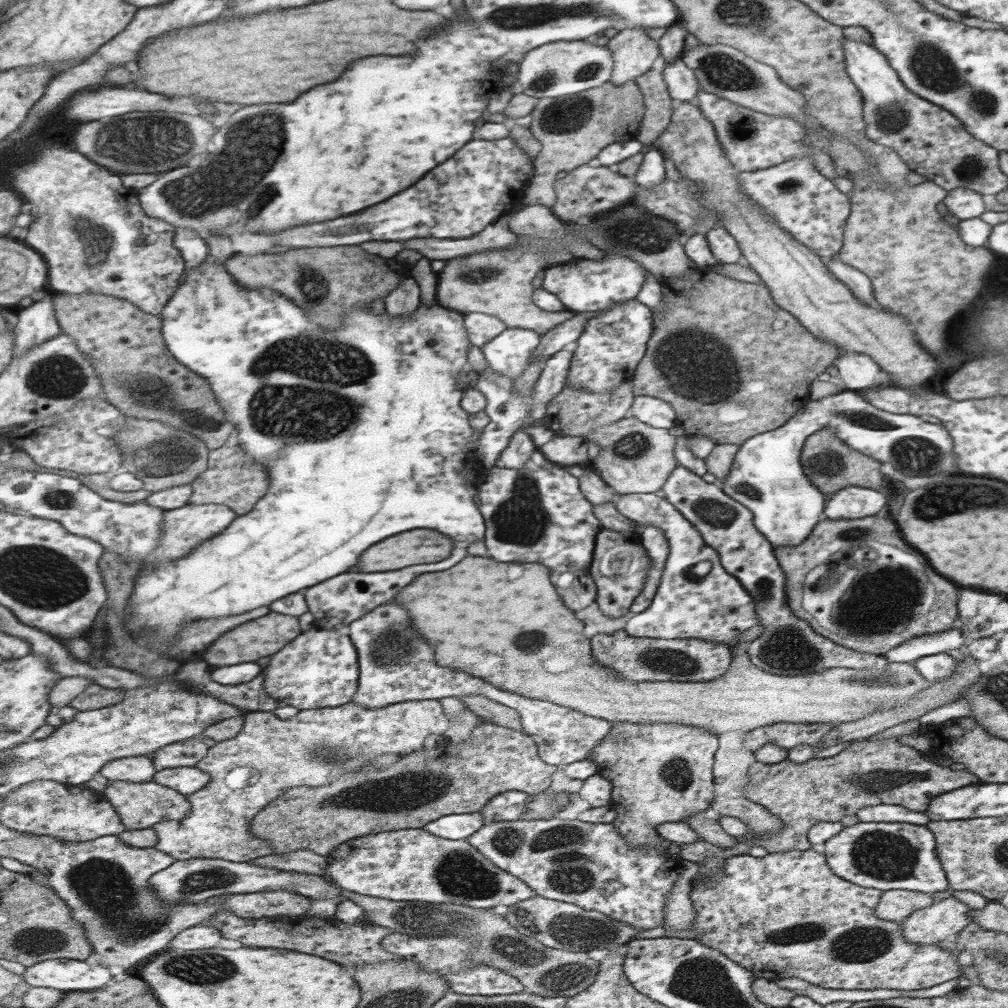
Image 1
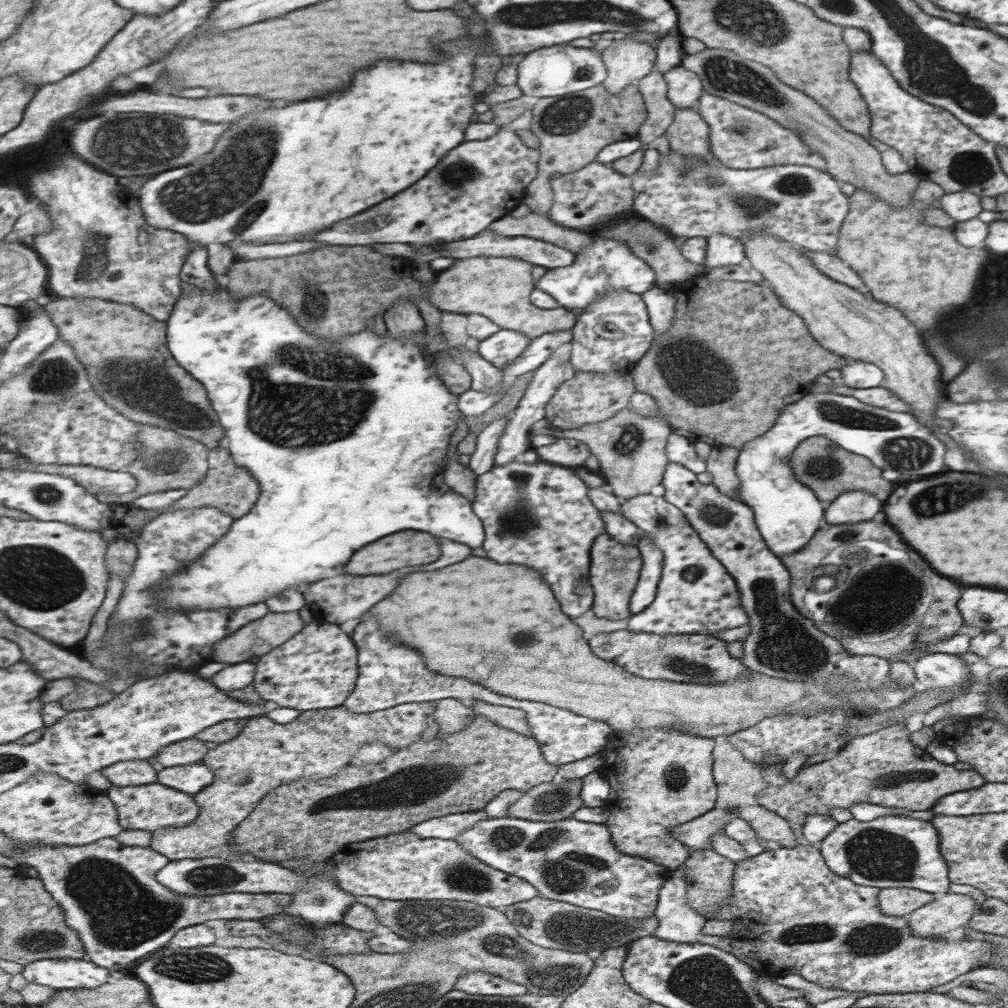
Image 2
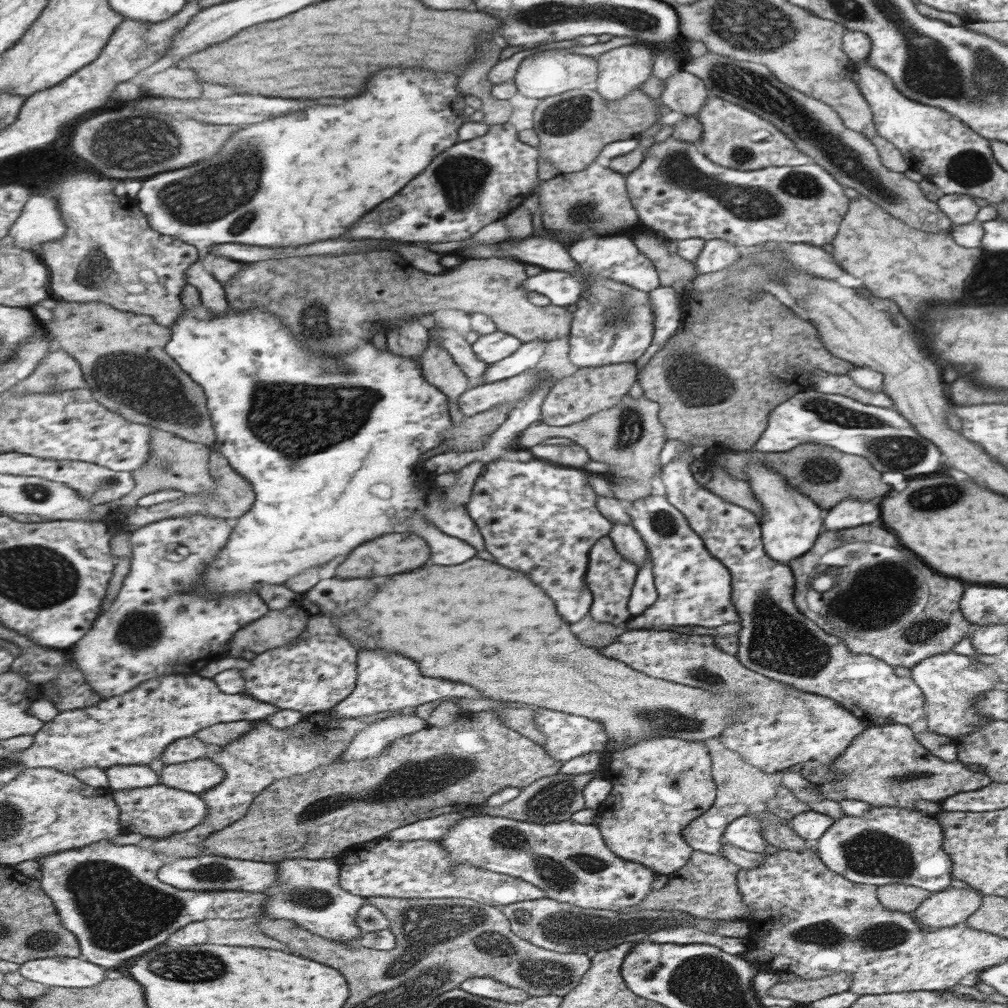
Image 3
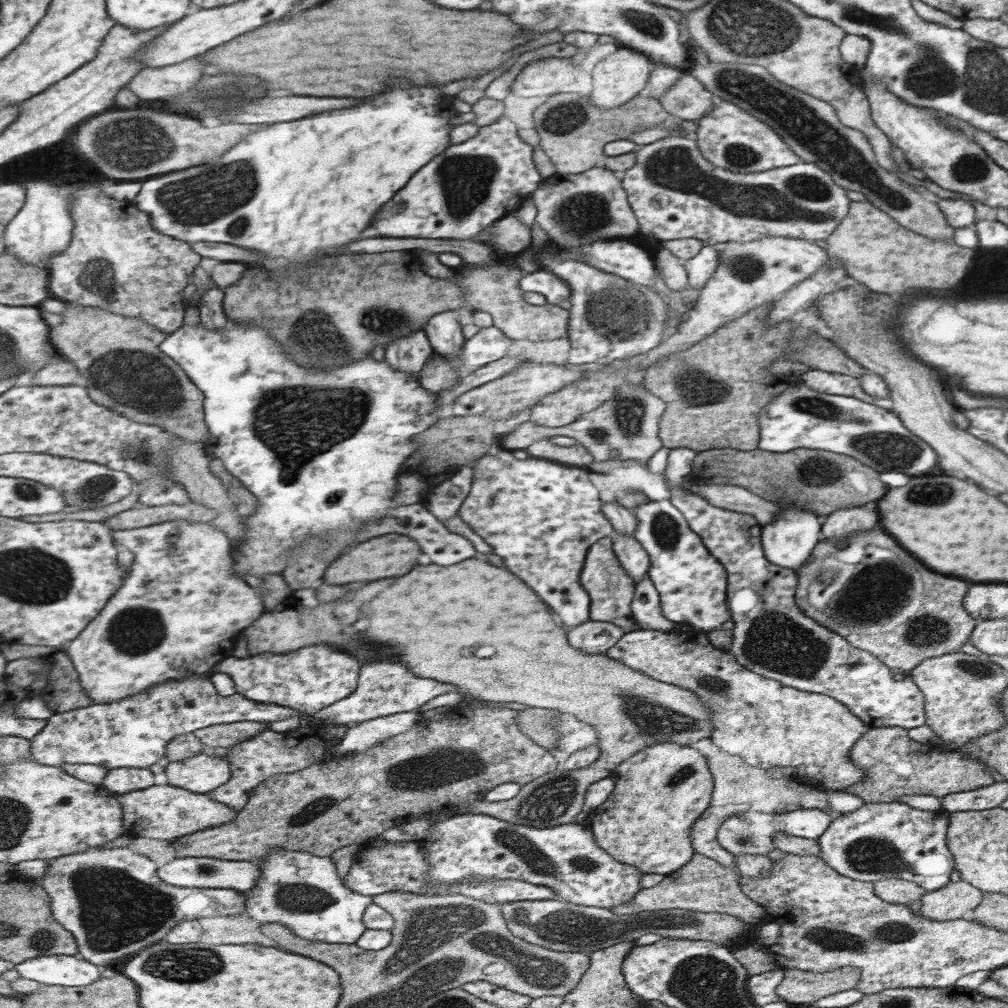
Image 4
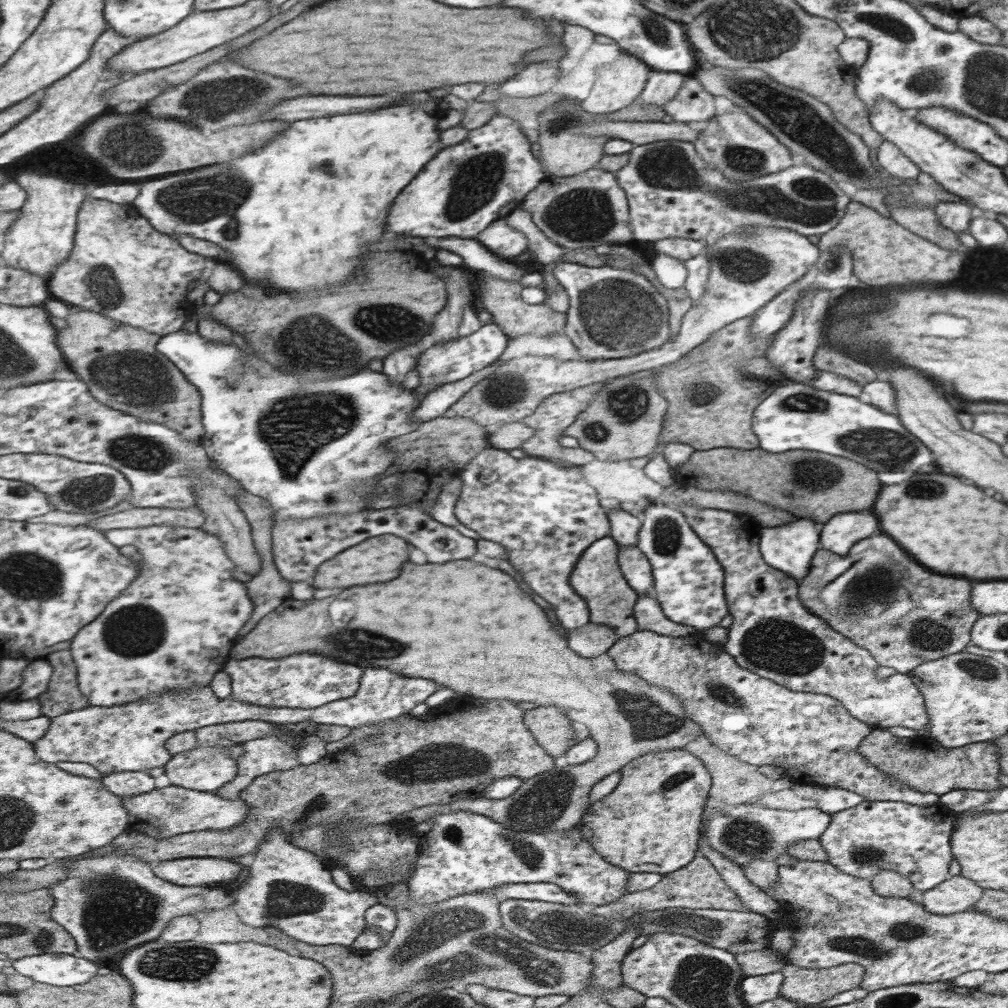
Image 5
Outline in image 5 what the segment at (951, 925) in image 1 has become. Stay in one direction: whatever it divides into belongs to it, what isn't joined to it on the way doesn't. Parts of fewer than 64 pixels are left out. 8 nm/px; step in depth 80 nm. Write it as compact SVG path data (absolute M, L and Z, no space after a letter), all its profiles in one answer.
M961 875L948 876L934 889L917 894L921 905L931 914L957 914L970 910L980 900L983 889Z

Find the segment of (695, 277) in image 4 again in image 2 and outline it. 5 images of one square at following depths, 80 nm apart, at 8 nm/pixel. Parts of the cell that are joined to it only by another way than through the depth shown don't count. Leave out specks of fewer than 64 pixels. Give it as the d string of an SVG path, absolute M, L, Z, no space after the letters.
M714 234L706 238L706 258L703 258L705 270L737 265L743 257L742 243L735 237Z

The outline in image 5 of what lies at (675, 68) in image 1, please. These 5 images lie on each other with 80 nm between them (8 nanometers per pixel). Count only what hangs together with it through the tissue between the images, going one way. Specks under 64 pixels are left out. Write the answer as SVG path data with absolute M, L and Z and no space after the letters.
M686 76L675 96L661 107L673 121L697 122L716 114L714 99L715 96L705 91L697 79Z

